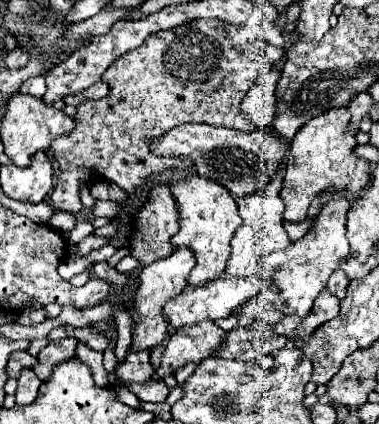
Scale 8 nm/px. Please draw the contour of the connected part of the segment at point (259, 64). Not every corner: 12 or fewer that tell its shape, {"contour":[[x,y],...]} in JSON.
{"contour":[[192,20],[114,60],[52,142],[56,210],[106,178],[134,194],[190,160],[186,122],[250,132],[240,104],[284,50]]}

